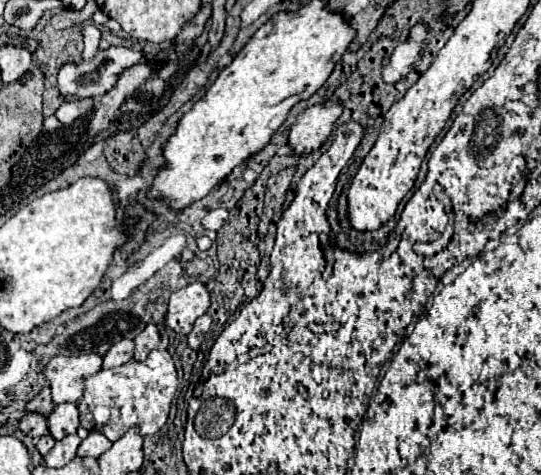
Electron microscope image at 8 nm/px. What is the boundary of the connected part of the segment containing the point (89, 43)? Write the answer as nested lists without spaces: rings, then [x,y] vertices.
[[[84,26],[82,28],[82,36],[84,36],[84,54],[82,54],[82,58],[84,60],[90,60],[90,58],[94,58],[96,56],[96,52],[98,52],[98,42],[100,42],[100,30],[98,30],[98,26]]]

